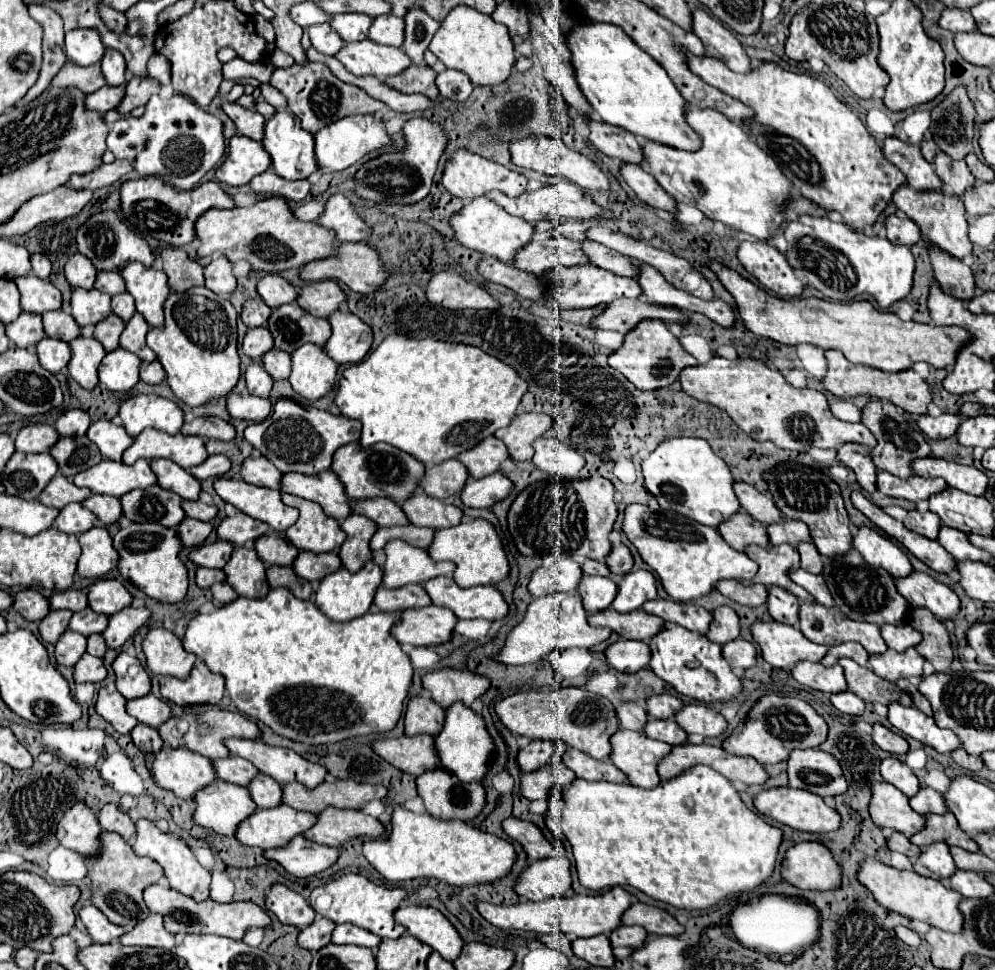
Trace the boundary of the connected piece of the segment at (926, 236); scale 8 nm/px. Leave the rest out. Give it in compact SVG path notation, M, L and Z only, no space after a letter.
M904 185L902 189L896 191L894 203L900 211L906 213L908 219L912 219L920 231L922 231L922 241L928 245L938 247L940 251L948 253L950 257L964 259L966 255L972 253L972 243L968 239L968 221L966 221L966 211L962 205L960 197L938 197L938 193L918 193L910 185Z

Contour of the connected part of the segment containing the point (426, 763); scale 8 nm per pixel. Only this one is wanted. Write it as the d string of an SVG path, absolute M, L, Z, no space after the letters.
M430 735L376 739L370 743L370 747L378 757L384 757L384 761L410 775L420 775L426 769L434 769L438 765L438 755L434 753L434 737Z

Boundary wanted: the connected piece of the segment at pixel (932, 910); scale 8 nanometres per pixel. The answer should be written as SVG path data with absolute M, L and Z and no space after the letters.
M866 857L866 861L860 863L856 879L874 895L874 899L880 905L884 905L890 911L896 911L908 919L920 919L948 933L962 931L962 913L958 913L958 901L962 899L962 895L954 893L954 889L946 887L942 881L926 879L914 871L892 869L872 857Z

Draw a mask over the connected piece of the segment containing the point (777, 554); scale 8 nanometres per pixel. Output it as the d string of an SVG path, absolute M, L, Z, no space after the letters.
M748 545L744 553L758 563L758 573L748 583L762 583L766 587L778 585L790 593L794 593L802 601L812 601L810 593L806 593L800 585L790 581L788 569L798 567L798 551L792 545L770 545L770 547L758 547Z

